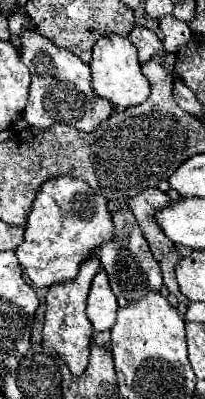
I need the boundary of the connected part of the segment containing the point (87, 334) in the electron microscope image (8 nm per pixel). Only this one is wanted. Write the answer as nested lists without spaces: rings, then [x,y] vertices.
[[[90,254],[78,270],[78,276],[70,282],[58,282],[52,284],[48,288],[46,294],[46,318],[44,318],[44,340],[42,340],[42,348],[46,354],[50,356],[60,356],[66,366],[70,368],[70,372],[74,376],[82,374],[86,370],[88,364],[88,354],[90,354],[90,340],[92,340],[92,326],[90,320],[86,318],[86,294],[90,290],[90,282],[94,278],[94,274],[100,268],[100,260],[98,254]]]

